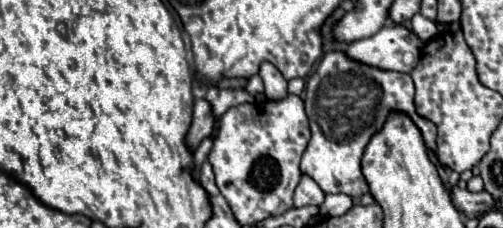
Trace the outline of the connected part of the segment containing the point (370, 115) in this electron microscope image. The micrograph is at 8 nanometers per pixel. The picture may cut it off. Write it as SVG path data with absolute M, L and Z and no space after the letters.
M326 52L320 60L320 64L316 66L314 74L308 78L306 82L306 114L310 118L310 128L312 128L312 138L308 142L308 148L302 154L302 162L300 162L300 170L302 174L310 176L326 194L348 194L350 198L360 198L362 194L368 192L366 180L360 172L360 158L362 152L368 144L368 140L382 128L388 112L392 110L400 110L406 112L414 124L420 128L424 142L428 148L436 148L436 126L420 116L414 108L414 82L410 78L410 74L402 74L402 72L388 72L388 70L378 70L372 66L364 66L358 64L354 60L348 60L344 52Z

